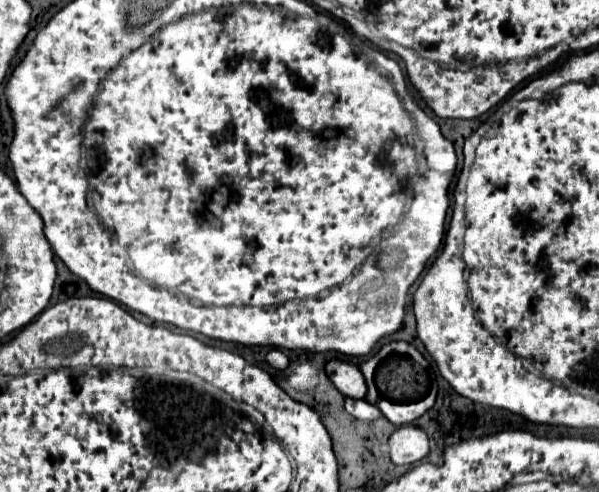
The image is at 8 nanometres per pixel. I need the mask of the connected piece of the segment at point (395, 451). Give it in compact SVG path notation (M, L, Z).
M403 425L389 437L389 447L395 465L413 465L429 453L429 439L421 427Z

